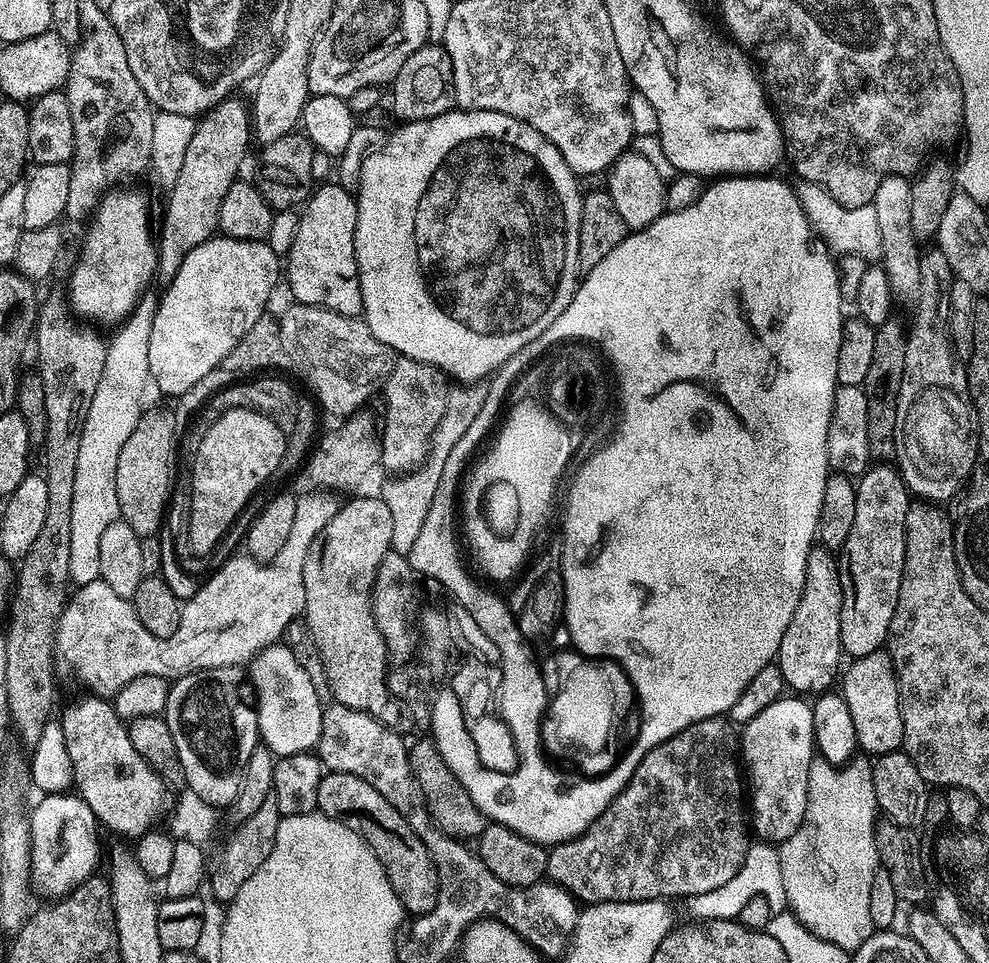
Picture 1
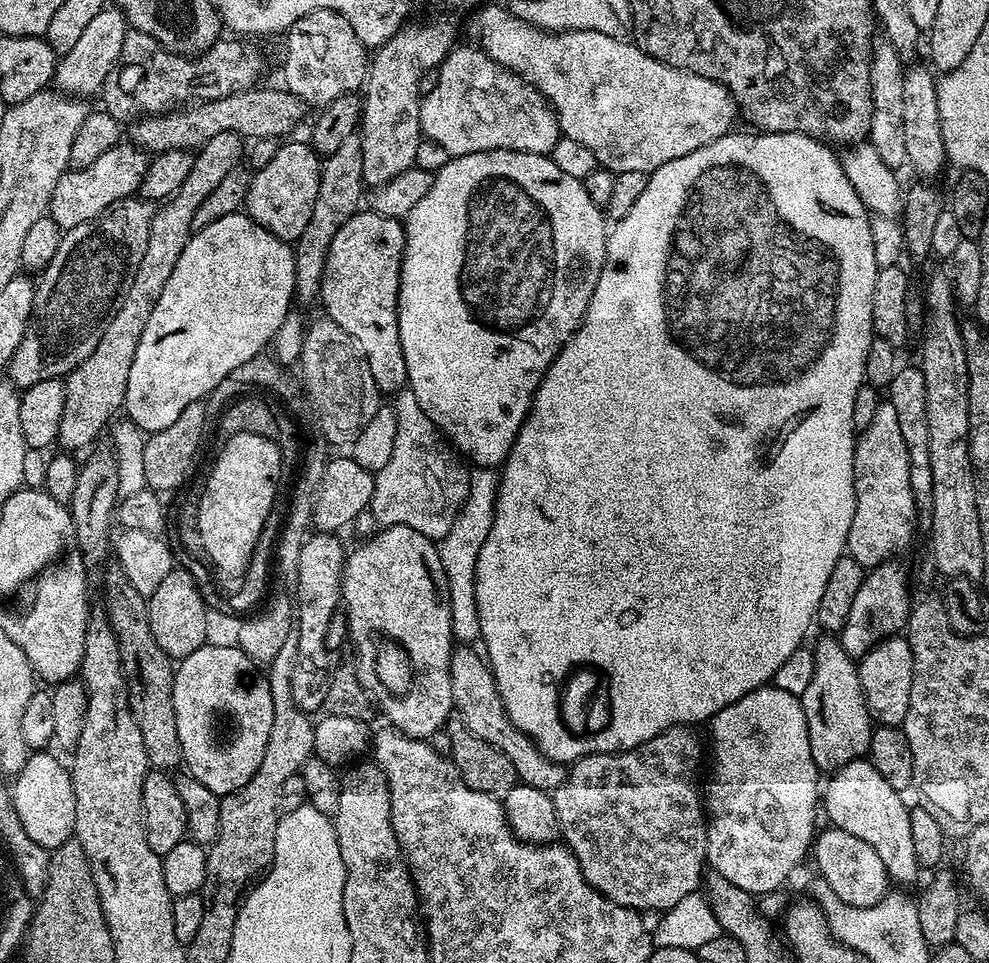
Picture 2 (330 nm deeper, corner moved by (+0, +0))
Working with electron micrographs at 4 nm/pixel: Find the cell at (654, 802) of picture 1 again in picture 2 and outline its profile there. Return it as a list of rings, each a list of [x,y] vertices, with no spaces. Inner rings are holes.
[[[679,724],[673,728],[662,730],[662,734],[658,734],[654,738],[642,742],[637,748],[631,748],[625,752],[595,752],[589,756],[581,756],[579,760],[572,761],[562,786],[558,786],[556,791],[551,793],[556,817],[560,823],[559,835],[562,837],[563,843],[574,854],[586,882],[590,882],[590,886],[594,886],[594,890],[598,890],[606,898],[613,900],[615,904],[635,908],[641,913],[663,914],[669,908],[678,906],[678,902],[682,902],[682,898],[697,891],[705,879],[708,863],[708,821],[706,819],[706,804],[702,799],[700,740],[696,737],[696,731],[695,727]]]

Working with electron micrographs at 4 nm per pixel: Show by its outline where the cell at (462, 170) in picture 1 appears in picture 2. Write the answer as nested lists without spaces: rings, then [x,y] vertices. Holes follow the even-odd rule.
[[[486,150],[478,154],[451,157],[446,166],[434,173],[430,191],[422,198],[422,202],[418,202],[418,206],[414,206],[414,210],[408,212],[403,226],[404,257],[398,294],[398,334],[402,342],[402,354],[406,358],[407,387],[414,398],[418,398],[418,406],[426,410],[430,422],[434,422],[434,426],[444,433],[445,440],[461,457],[469,461],[472,459],[472,464],[477,468],[499,469],[508,459],[518,430],[532,409],[532,397],[536,395],[536,388],[542,382],[546,370],[584,321],[608,253],[609,229],[606,227],[605,213],[594,202],[590,202],[590,194],[586,194],[583,180],[562,174],[551,155],[518,150]]]

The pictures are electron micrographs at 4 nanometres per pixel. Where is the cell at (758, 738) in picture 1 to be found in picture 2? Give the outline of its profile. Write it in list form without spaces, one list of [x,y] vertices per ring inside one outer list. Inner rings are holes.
[[[775,686],[755,688],[750,694],[738,698],[730,706],[718,710],[710,721],[712,727],[712,756],[716,759],[716,769],[712,772],[712,781],[706,784],[706,819],[708,821],[708,863],[707,867],[713,872],[722,874],[722,878],[734,882],[742,890],[752,893],[760,898],[765,893],[775,893],[783,889],[782,886],[792,876],[792,871],[799,866],[809,855],[813,847],[814,837],[818,832],[816,826],[816,812],[818,816],[818,805],[822,800],[822,773],[816,767],[814,758],[810,754],[810,734],[806,726],[806,714],[800,705],[800,697],[794,694],[786,694],[786,690],[778,690]]]

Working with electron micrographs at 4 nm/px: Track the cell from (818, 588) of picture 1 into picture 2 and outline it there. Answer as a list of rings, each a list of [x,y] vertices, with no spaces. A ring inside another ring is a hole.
[[[824,634],[821,637],[812,648],[814,678],[810,678],[806,694],[799,697],[810,734],[810,754],[821,773],[831,774],[846,766],[846,762],[867,757],[874,721],[862,694],[857,661],[852,660],[846,650],[842,650],[835,635]]]

